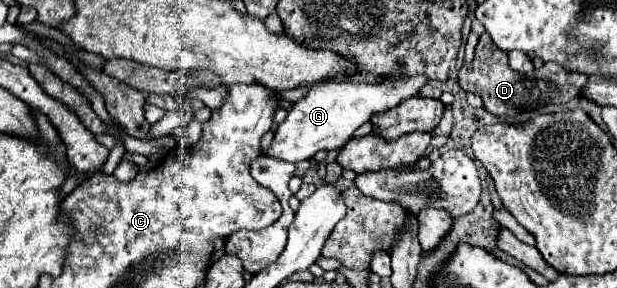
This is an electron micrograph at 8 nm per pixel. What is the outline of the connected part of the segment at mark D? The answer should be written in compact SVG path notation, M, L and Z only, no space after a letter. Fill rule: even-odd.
M484 32L476 44L474 60L464 62L458 72L458 82L466 92L476 92L484 100L484 108L500 118L510 118L526 110L536 110L544 104L566 104L578 96L580 88L586 84L586 74L576 74L556 66L556 62L544 62L542 68L528 74L520 74L508 66L508 52L502 52L494 46L492 38Z

